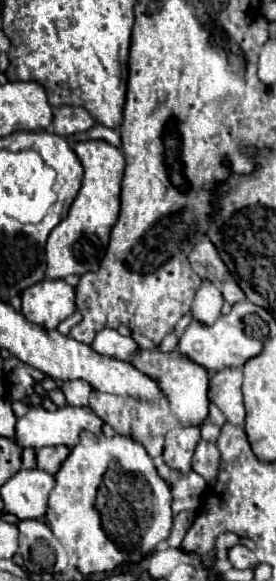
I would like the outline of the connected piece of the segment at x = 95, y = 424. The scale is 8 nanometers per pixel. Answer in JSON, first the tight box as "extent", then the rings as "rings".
{"extent":[16,405,104,449],"rings":[[[64,405],[64,407],[56,407],[54,411],[46,411],[42,407],[30,407],[28,413],[22,419],[18,419],[18,423],[16,423],[16,445],[20,449],[26,449],[26,447],[40,449],[40,447],[58,447],[58,445],[74,447],[80,443],[82,431],[100,435],[102,425],[104,425],[102,419],[96,413],[92,413],[90,407]]]}

